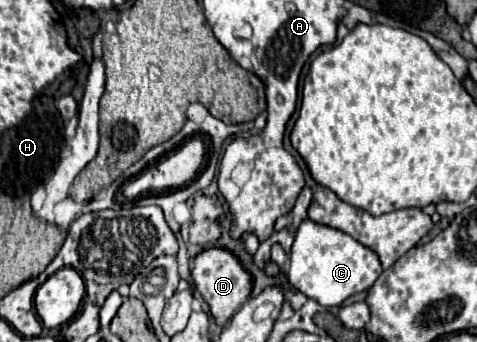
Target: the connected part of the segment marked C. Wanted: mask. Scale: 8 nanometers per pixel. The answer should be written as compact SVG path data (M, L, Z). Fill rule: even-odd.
M311 220L301 222L291 246L287 278L291 286L307 298L317 300L321 306L339 306L349 296L369 290L381 272L383 266L379 256L371 248L357 242L353 236Z

